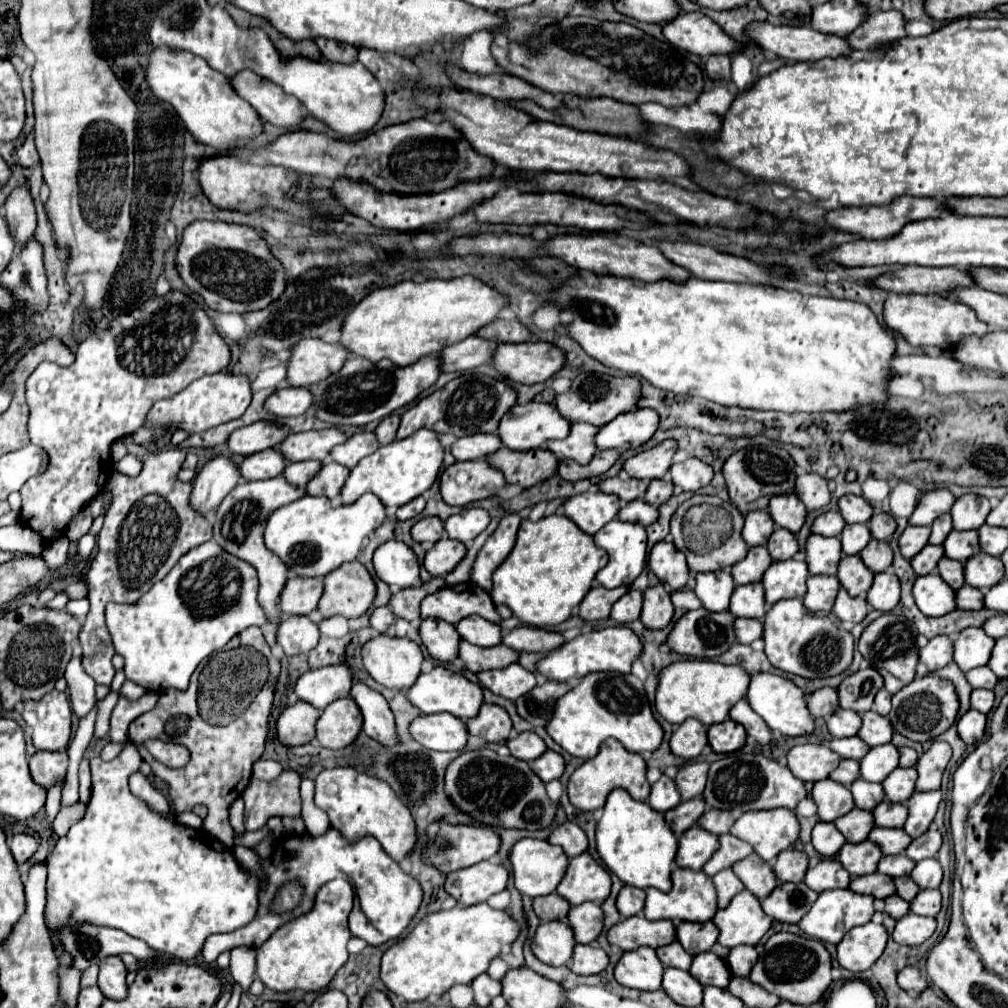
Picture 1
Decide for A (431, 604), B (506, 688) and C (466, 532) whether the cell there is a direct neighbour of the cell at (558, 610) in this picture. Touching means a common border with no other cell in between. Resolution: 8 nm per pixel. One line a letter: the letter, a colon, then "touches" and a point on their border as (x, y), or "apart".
A: touches (491, 599)
B: apart
C: apart

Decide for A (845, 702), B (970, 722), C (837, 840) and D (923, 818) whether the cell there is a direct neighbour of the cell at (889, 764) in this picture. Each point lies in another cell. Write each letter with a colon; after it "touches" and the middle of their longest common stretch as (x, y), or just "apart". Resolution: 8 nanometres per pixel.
A: apart
B: apart
C: apart
D: apart

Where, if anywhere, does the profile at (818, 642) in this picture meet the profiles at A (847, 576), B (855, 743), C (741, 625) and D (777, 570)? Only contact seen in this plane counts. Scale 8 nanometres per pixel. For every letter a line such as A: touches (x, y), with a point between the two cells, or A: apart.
A: apart
B: apart
C: touches (763, 628)
D: touches (783, 599)

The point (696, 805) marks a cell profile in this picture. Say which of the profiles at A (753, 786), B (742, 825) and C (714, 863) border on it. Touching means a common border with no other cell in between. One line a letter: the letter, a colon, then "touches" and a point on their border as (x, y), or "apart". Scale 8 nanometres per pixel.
A: touches (704, 801)
B: apart
C: apart

